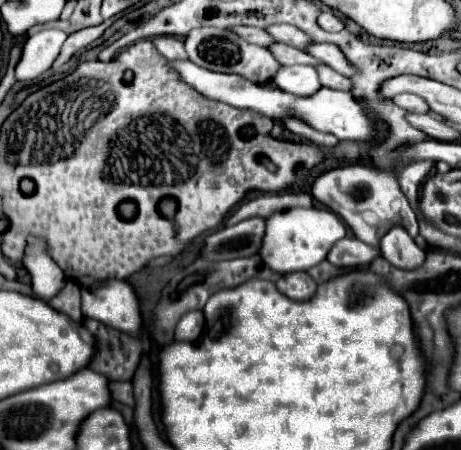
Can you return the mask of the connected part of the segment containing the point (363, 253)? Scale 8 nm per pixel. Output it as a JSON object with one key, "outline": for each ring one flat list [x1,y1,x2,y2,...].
{"outline":[[357,238,339,240,329,252,327,260,337,268,363,268,381,256,381,248,363,244]]}

